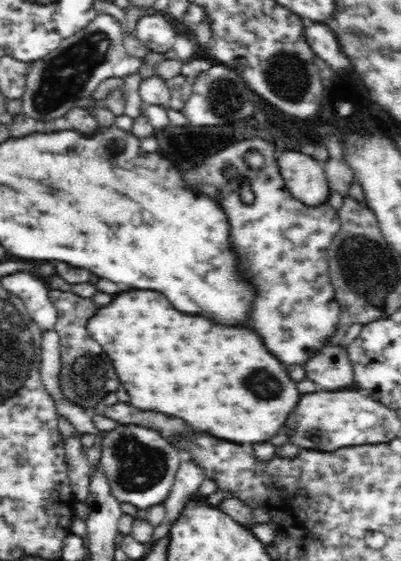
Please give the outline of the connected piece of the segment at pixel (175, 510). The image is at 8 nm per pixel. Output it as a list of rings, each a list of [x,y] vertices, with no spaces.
[[[192,458],[181,461],[174,480],[173,491],[162,503],[165,516],[159,525],[154,526],[152,544],[156,543],[161,537],[167,537],[169,525],[174,518],[177,518],[179,511],[182,510],[183,503],[197,492],[200,484],[205,480],[205,475],[203,468]]]

